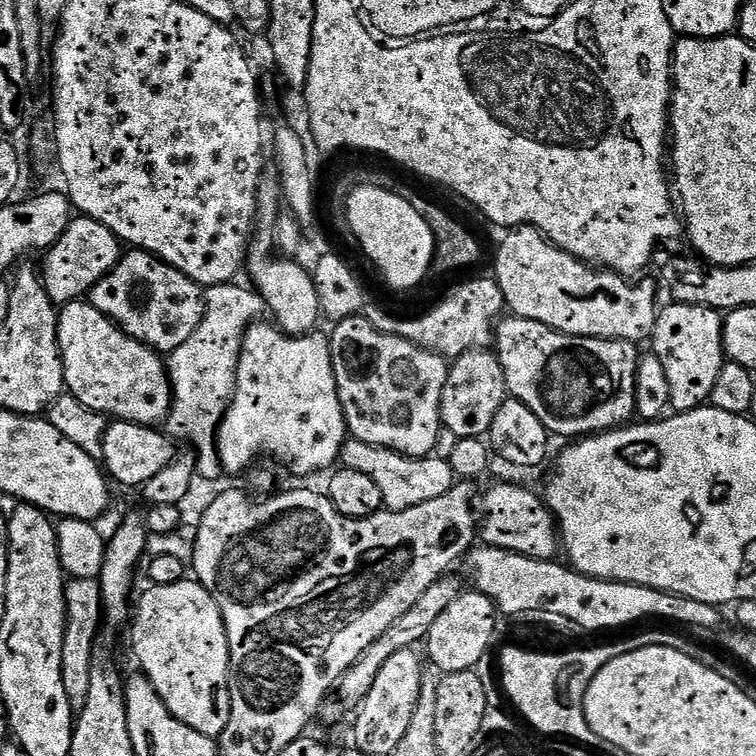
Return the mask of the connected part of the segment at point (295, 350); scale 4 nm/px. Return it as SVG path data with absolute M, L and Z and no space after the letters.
M254 322L244 331L236 371L236 393L216 429L216 449L224 471L228 474L244 472L260 455L281 460L290 471L300 476L320 472L323 468L331 469L339 461L340 451L350 433L338 398L329 337L319 336L316 330L306 336L289 336L275 323L260 323L264 322Z

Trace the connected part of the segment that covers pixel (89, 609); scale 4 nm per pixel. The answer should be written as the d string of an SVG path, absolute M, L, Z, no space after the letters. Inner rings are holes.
M73 576L64 585L64 645L62 646L62 682L66 682L66 698L70 698L73 709L80 709L86 706L86 694L90 694L90 670L94 653L97 651L96 635L102 629L104 607L102 606L102 590L97 578L82 578Z

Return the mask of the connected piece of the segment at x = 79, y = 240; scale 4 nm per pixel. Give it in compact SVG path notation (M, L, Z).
M77 215L68 223L66 234L62 234L59 242L43 253L42 279L52 303L63 306L72 300L87 297L93 286L114 270L121 255L122 242L109 228L94 218Z

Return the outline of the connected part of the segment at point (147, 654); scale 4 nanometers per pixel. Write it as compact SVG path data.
M195 579L158 584L144 596L132 636L136 639L139 671L158 690L162 702L198 734L218 738L230 722L230 650L216 599Z

